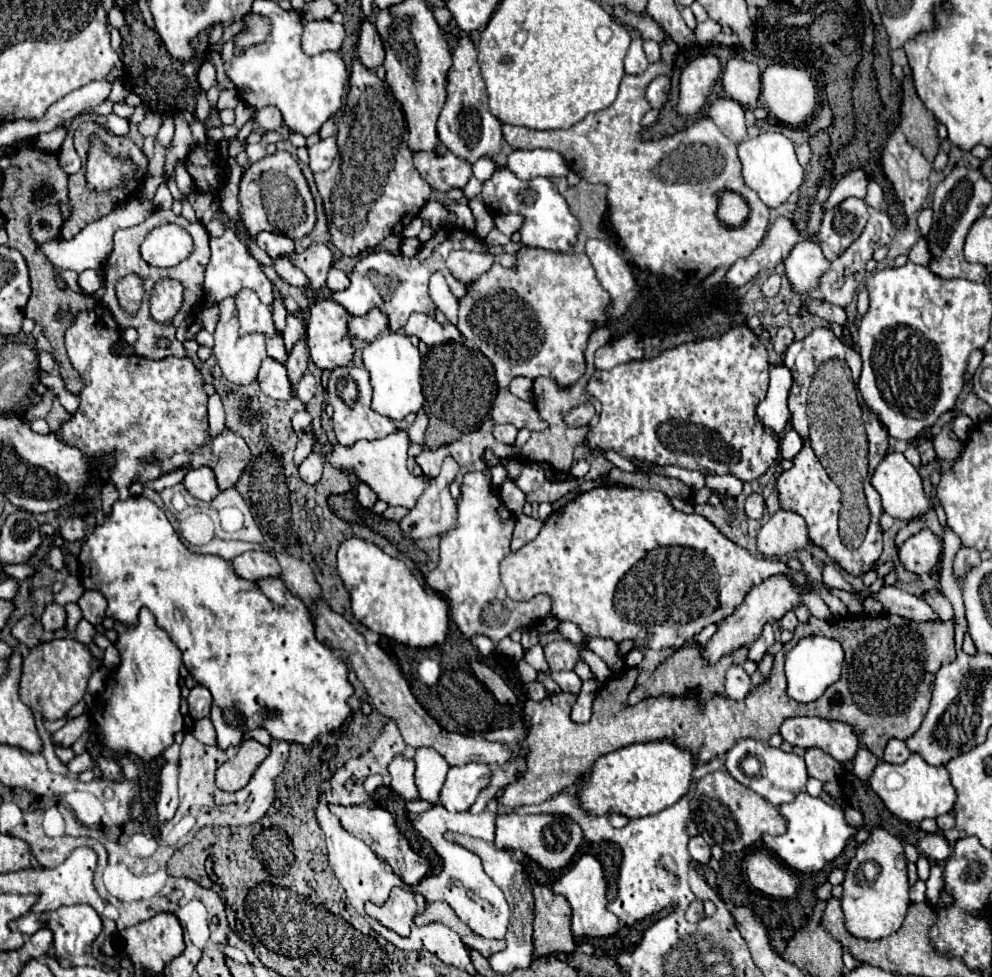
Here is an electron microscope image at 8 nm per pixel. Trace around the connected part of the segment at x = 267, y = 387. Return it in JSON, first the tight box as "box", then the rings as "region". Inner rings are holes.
{"box":[258,358,294,400],"region":[[[266,358],[260,366],[258,372],[258,384],[262,392],[274,400],[290,400],[294,398],[292,394],[292,384],[286,374],[286,366],[278,364],[272,358]]]}

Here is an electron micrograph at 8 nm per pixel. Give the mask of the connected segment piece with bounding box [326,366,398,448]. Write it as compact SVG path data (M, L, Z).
M344 366L344 368L334 368L330 372L328 380L328 402L334 408L334 432L336 438L342 446L352 446L356 440L378 440L384 438L392 432L398 432L394 420L388 420L386 416L380 416L370 408L372 400L372 386L368 380L368 370L366 368L356 368L356 366Z

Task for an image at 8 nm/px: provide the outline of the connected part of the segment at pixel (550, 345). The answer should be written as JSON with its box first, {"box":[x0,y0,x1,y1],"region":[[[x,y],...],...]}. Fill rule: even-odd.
{"box":[456,246,610,388],"region":[[[522,246],[516,252],[516,264],[512,268],[494,264],[486,274],[482,274],[468,286],[466,296],[460,298],[458,304],[460,314],[456,328],[468,344],[484,352],[486,358],[490,358],[496,370],[496,380],[502,388],[508,388],[510,380],[516,376],[548,376],[554,378],[560,388],[570,388],[586,372],[584,350],[590,334],[600,326],[608,326],[606,308],[610,304],[610,296],[596,278],[596,272],[586,254],[562,254],[548,252],[544,248]]]}

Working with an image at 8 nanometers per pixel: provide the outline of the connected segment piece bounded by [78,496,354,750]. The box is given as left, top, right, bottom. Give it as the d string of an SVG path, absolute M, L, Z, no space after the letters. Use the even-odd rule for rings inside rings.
M140 496L140 498L128 498L128 500L118 500L114 506L112 506L112 514L104 520L102 526L96 526L96 530L84 540L82 544L82 552L78 556L80 560L80 582L86 590L100 590L106 600L108 600L108 608L106 608L106 616L126 624L126 626L134 626L136 624L136 618L138 618L138 610L142 606L148 606L154 616L156 616L156 622L160 628L164 628L170 636L170 640L180 648L182 656L184 656L184 666L188 668L188 672L192 674L192 678L206 686L212 694L212 712L210 712L210 720L216 728L216 746L222 748L222 750L228 750L232 746L240 746L242 742L242 736L248 732L248 730L256 730L256 728L264 728L270 732L272 738L276 740L284 740L284 742L300 742L300 744L310 744L314 742L316 736L324 734L324 732L336 732L344 720L348 718L350 714L350 708L348 708L348 698L354 694L354 686L348 682L348 668L346 664L336 658L332 654L332 648L324 646L322 642L318 642L316 634L314 634L314 616L310 614L310 610L306 608L306 604L292 596L288 592L288 588L284 586L284 582L280 578L262 578L262 580L244 580L240 576L234 574L234 568L228 560L220 558L220 556L204 556L204 554L194 554L190 552L178 538L176 530L172 528L170 520L166 518L166 514L152 502L148 500L146 496ZM150 588L156 588L156 594L152 592L150 596Z

